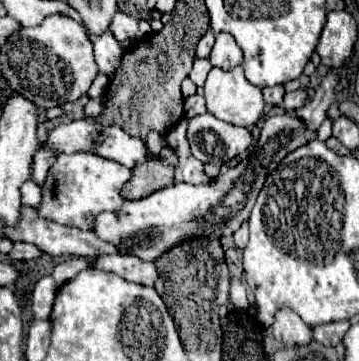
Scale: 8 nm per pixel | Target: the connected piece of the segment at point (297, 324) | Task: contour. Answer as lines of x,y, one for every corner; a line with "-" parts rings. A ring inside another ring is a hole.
283,306
277,310
273,320
273,336
281,344
307,344
313,340
311,328
291,308

